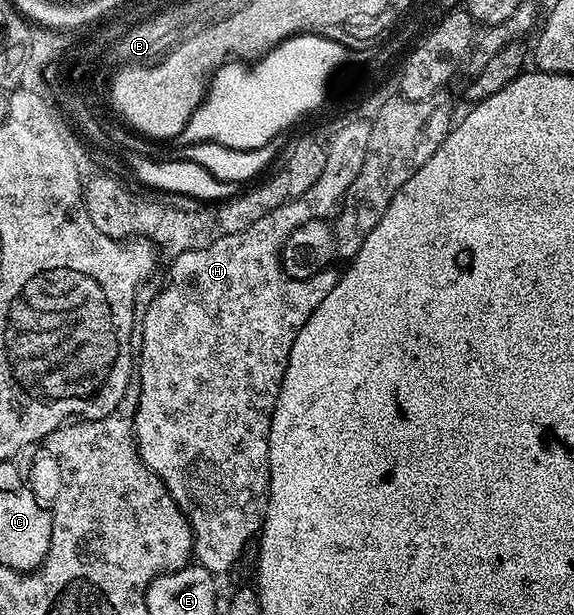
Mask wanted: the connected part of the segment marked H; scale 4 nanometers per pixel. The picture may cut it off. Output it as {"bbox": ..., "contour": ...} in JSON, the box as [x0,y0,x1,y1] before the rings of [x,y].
{"bbox":[134,118,370,573],"contour":[[[360,118],[357,126],[346,127],[345,131],[340,131],[337,139],[334,140],[332,148],[326,153],[327,161],[324,164],[324,171],[317,178],[307,192],[304,192],[298,199],[288,200],[272,213],[264,213],[260,221],[248,225],[248,229],[240,229],[240,233],[232,233],[228,237],[220,237],[220,241],[212,241],[204,249],[193,247],[191,251],[185,251],[173,256],[170,267],[170,280],[163,285],[149,303],[145,304],[140,318],[144,321],[144,345],[136,355],[136,379],[139,389],[142,390],[138,398],[138,412],[134,414],[134,438],[138,441],[138,452],[148,469],[164,481],[168,493],[177,501],[178,508],[187,519],[190,520],[190,528],[194,530],[194,553],[193,558],[201,566],[207,567],[210,571],[221,573],[226,571],[242,555],[242,550],[246,547],[246,542],[262,530],[262,518],[266,515],[266,502],[270,496],[270,466],[268,465],[268,433],[272,425],[272,413],[276,409],[276,401],[280,393],[280,385],[284,381],[284,369],[288,365],[288,353],[292,353],[292,341],[296,341],[296,333],[304,329],[304,321],[312,317],[316,305],[332,293],[332,289],[338,284],[339,272],[334,269],[327,269],[316,273],[307,279],[294,279],[287,271],[282,270],[282,246],[288,241],[288,237],[300,225],[304,225],[312,219],[327,220],[341,208],[348,189],[352,185],[352,180],[356,171],[360,171],[362,154],[368,151],[368,137],[370,136],[370,123],[365,118]]]}

